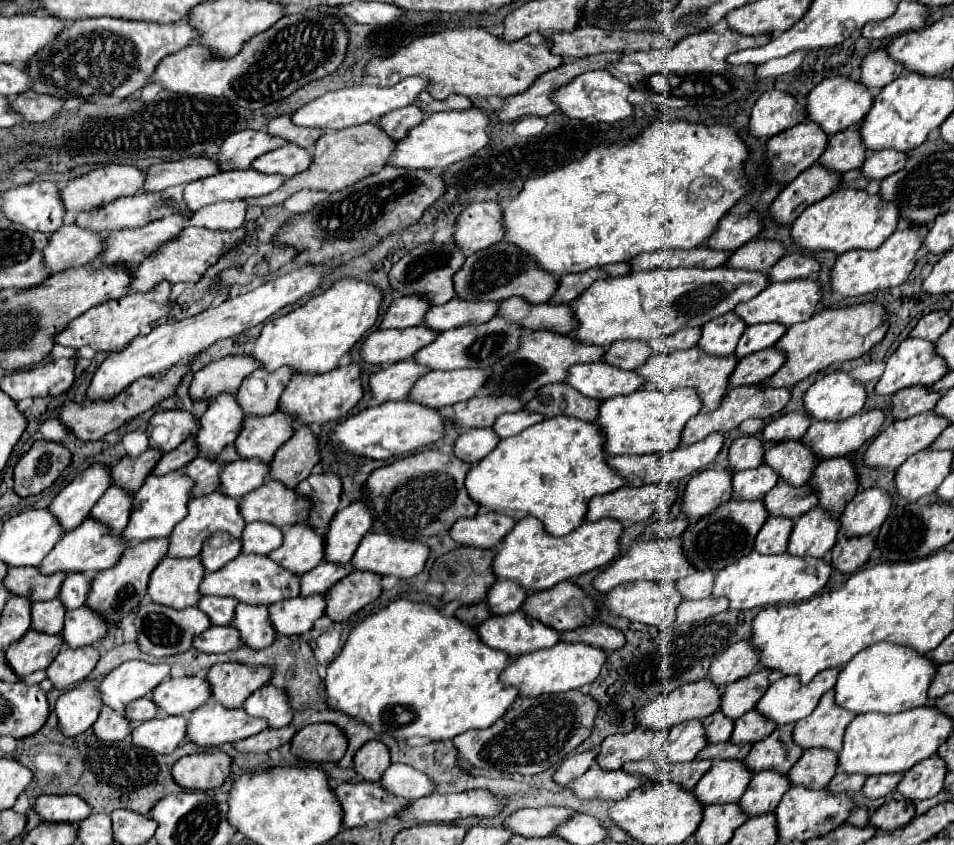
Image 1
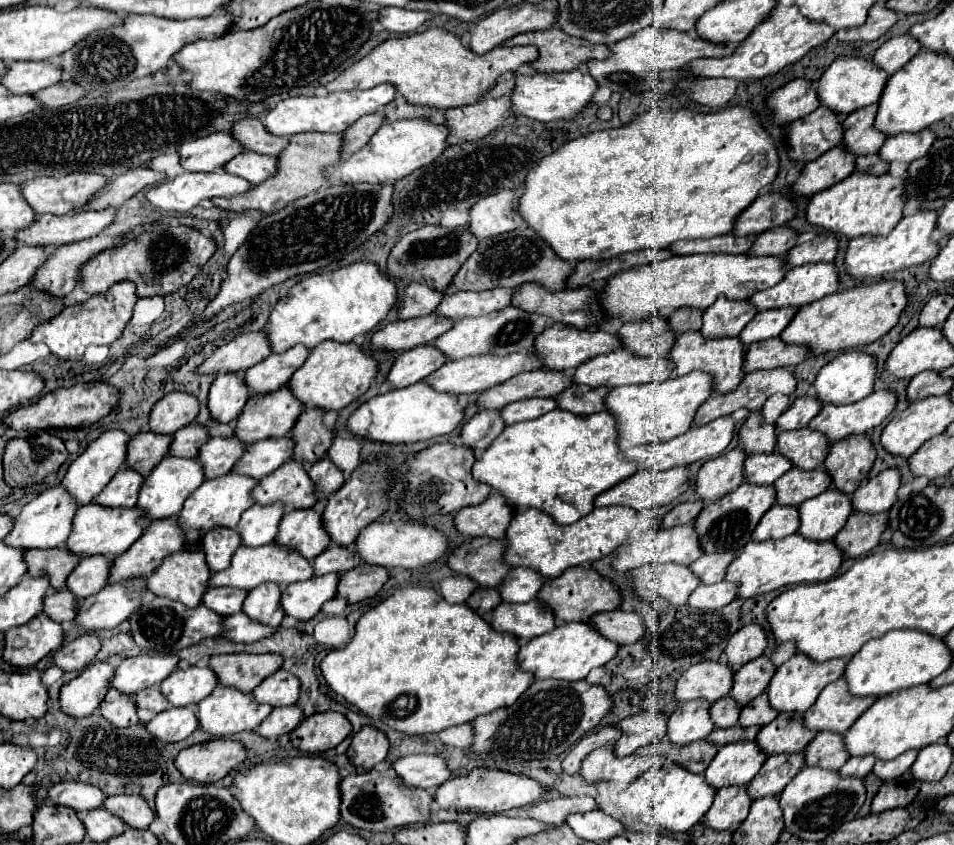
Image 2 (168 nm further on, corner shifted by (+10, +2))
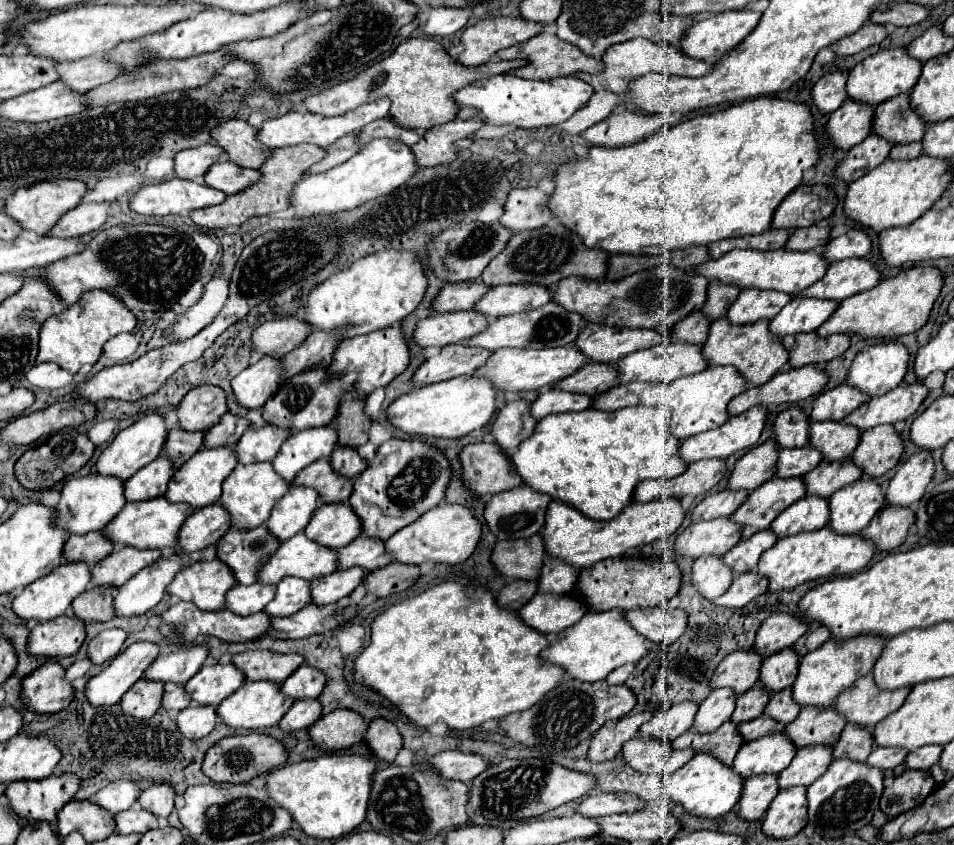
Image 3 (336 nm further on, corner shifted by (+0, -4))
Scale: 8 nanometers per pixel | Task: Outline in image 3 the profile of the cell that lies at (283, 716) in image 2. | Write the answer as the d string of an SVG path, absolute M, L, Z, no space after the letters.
M296 700L294 706L282 716L280 728L284 732L296 732L302 728L310 728L322 716L322 706L318 700Z

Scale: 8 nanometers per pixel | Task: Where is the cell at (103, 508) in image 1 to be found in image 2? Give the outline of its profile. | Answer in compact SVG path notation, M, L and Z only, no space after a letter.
M122 468L108 486L94 498L96 504L104 508L132 508L142 486L142 476L130 468Z

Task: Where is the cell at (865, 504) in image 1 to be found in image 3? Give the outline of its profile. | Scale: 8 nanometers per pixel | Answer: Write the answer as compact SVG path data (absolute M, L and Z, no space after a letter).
M926 450L912 454L892 478L886 492L886 502L890 506L912 506L924 496L926 486L932 482L932 476L934 476L932 454Z

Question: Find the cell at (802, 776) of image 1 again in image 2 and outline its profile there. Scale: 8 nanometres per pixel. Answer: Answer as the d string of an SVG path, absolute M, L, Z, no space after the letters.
M820 732L804 750L804 766L820 766L824 770L840 770L848 760L840 734Z

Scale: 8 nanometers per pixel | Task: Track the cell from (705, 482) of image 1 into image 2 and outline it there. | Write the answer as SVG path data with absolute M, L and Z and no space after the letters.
M738 448L720 454L698 470L696 476L696 494L702 502L714 502L720 496L736 490L742 482L742 464L746 460L746 454Z

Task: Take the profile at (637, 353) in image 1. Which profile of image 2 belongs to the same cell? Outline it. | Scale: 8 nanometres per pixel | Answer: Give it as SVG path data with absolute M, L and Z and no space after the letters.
M652 318L646 322L626 322L618 330L618 340L624 350L646 358L646 356L664 356L674 344L674 334L668 330L666 318Z

